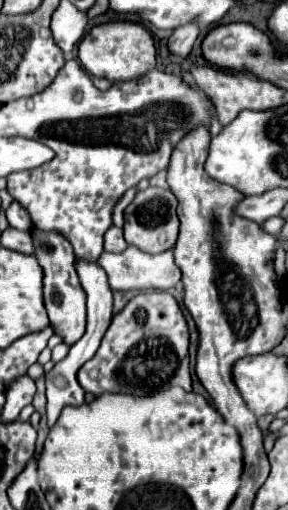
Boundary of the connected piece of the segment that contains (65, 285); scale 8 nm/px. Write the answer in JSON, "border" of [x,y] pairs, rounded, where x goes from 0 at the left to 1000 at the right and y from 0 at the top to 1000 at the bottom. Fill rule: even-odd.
{"border":[[[111,449],[111,469],[125,480],[125,508],[153,527],[153,594],[167,606],[174,633],[201,657],[215,657],[229,676],[257,676],[299,649],[299,575],[271,551],[257,524],[257,488],[208,457],[153,457]]]}

